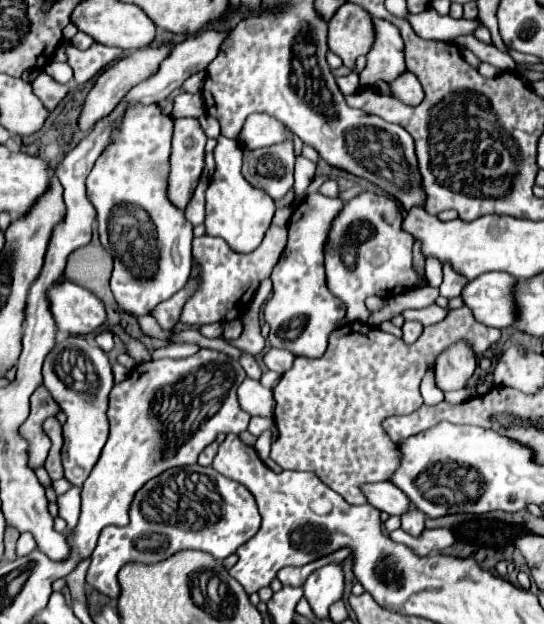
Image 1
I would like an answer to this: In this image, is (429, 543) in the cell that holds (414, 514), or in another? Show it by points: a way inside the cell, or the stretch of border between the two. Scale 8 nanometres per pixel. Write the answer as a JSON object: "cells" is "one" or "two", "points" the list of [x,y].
{"cells":"two","points":[[401,528],[403,529],[403,531],[409,533],[410,536],[418,538],[422,536],[422,534],[424,534],[426,529]]}

